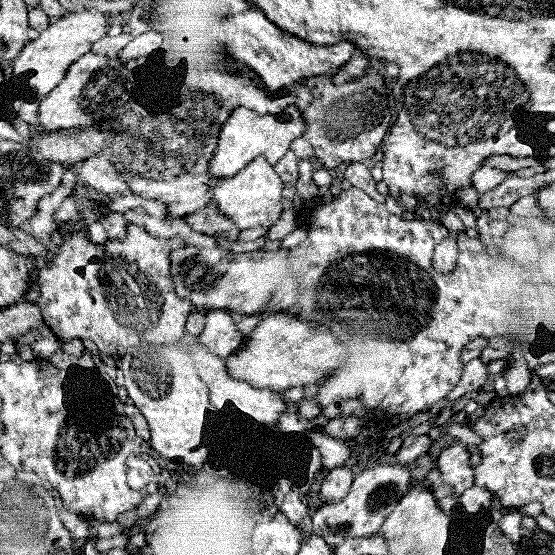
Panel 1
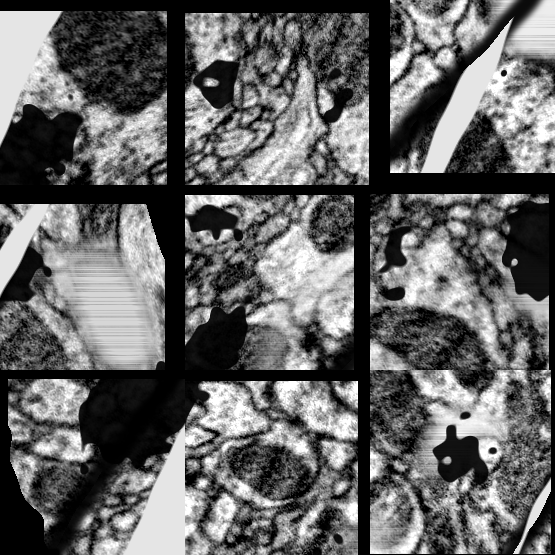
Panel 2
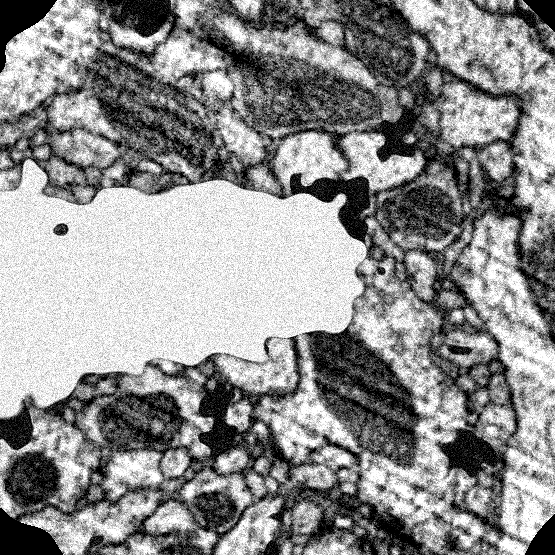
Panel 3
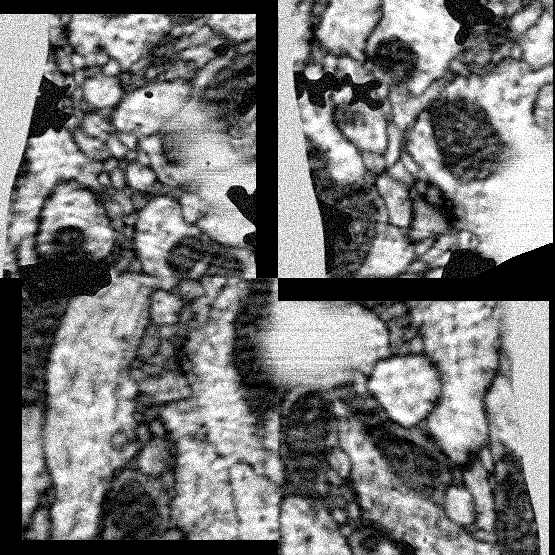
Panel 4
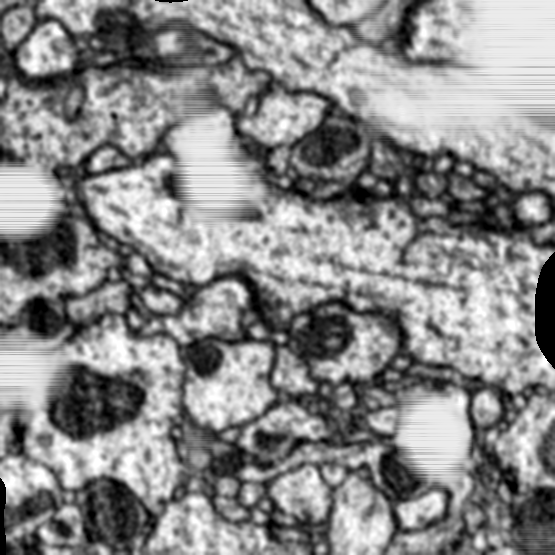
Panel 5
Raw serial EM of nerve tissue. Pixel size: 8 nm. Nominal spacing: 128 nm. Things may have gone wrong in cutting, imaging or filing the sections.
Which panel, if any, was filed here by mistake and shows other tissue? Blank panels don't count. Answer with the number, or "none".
none

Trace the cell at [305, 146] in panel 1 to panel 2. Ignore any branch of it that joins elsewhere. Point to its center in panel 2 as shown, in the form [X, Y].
[211, 461]

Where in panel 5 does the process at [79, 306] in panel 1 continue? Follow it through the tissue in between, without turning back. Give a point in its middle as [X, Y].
[162, 302]

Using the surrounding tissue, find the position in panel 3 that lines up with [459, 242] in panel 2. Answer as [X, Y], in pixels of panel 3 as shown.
[18, 152]

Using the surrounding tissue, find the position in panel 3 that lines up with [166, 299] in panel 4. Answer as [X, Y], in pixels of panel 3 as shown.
[500, 431]

